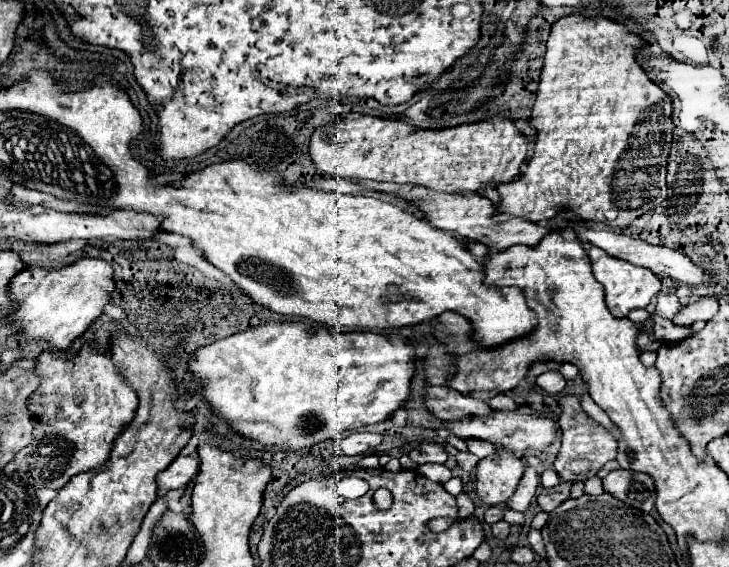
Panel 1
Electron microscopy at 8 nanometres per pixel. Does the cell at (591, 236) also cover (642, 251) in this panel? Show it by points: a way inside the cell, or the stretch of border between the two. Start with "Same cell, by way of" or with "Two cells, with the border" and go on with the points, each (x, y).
Same cell, by way of (616, 245)

